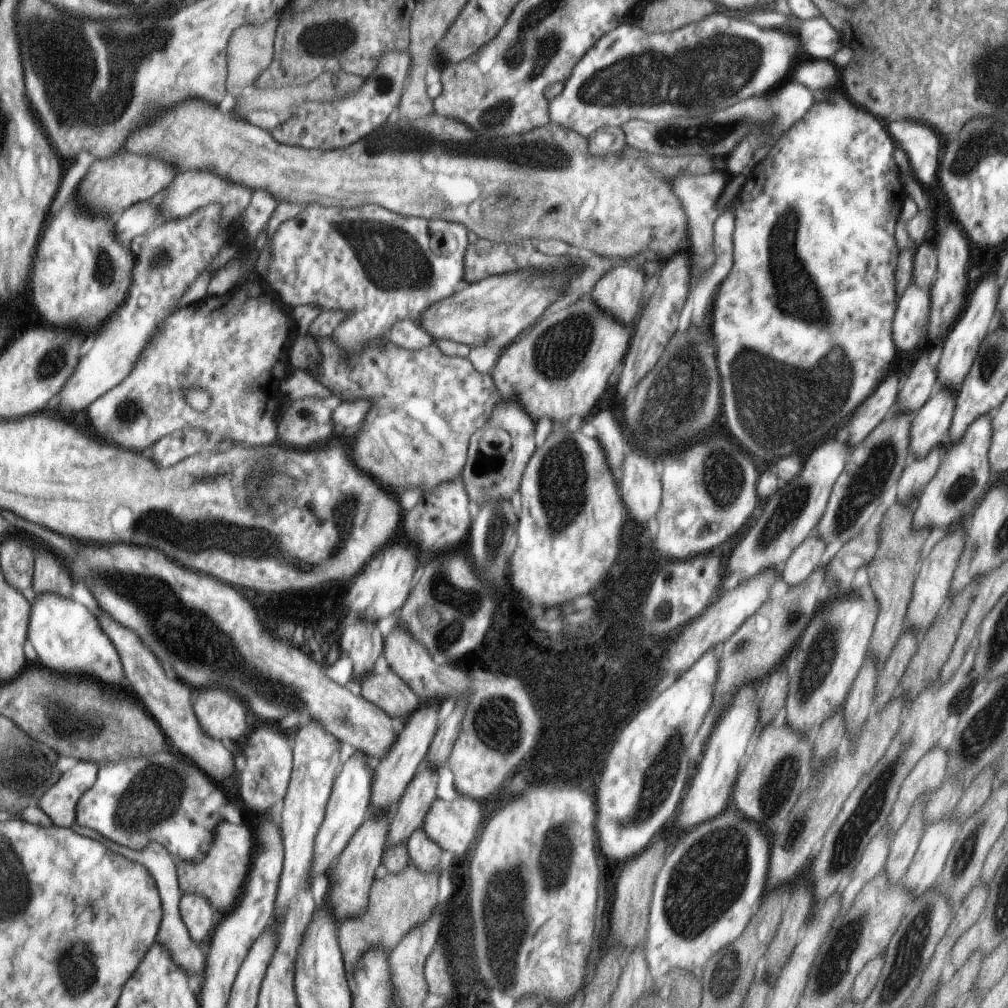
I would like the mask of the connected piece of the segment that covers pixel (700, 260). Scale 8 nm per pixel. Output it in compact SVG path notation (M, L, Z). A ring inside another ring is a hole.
M723 171L713 172L712 174L702 174L702 176L676 176L670 178L673 188L678 198L685 208L686 215L689 216L689 240L688 249L691 268L696 268L698 272L708 270L717 261L717 254L714 247L714 225L717 222L720 211L716 209L716 202L727 186Z

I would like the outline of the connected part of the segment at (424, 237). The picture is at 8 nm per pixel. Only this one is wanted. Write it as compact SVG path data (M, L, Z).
M314 204L306 206L300 216L288 220L278 229L276 236L272 238L272 266L268 272L268 283L280 295L285 304L292 310L301 306L322 306L324 311L344 310L346 312L346 322L333 334L334 340L346 348L346 354L360 354L368 342L376 342L388 337L390 329L397 322L412 321L417 325L421 322L421 317L433 305L440 304L445 298L451 297L459 287L465 285L465 253L468 246L468 228L462 223L446 221L445 219L424 219L423 217L406 217L388 210L386 207L379 207L375 204L364 205L361 207L337 207Z

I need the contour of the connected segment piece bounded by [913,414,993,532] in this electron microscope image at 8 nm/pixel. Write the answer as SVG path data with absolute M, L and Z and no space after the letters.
M984 414L978 418L958 444L945 446L944 460L942 466L938 468L936 476L924 487L924 492L916 502L913 514L914 532L918 530L934 530L942 528L946 531L946 526L956 522L962 516L964 506L974 500L976 496L984 494L988 482L990 482L989 448L993 440L993 421Z

